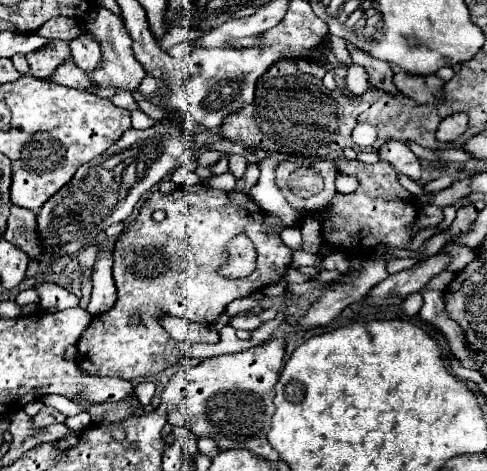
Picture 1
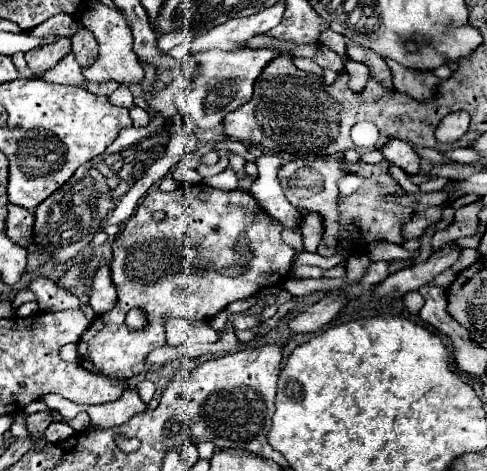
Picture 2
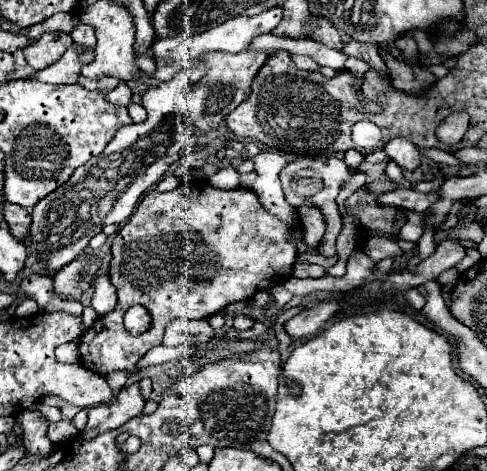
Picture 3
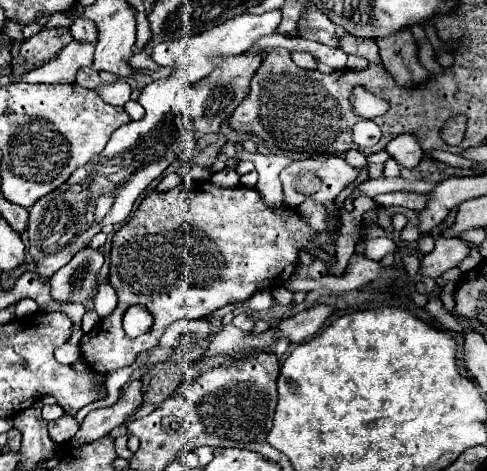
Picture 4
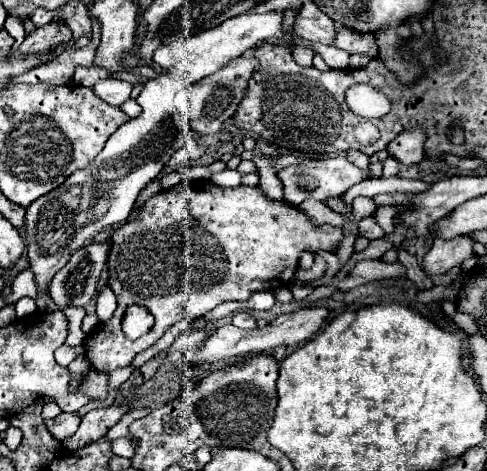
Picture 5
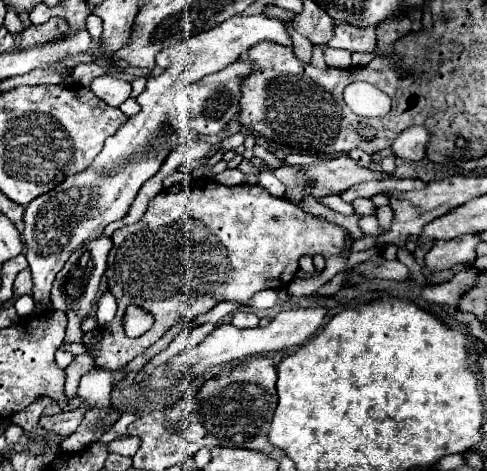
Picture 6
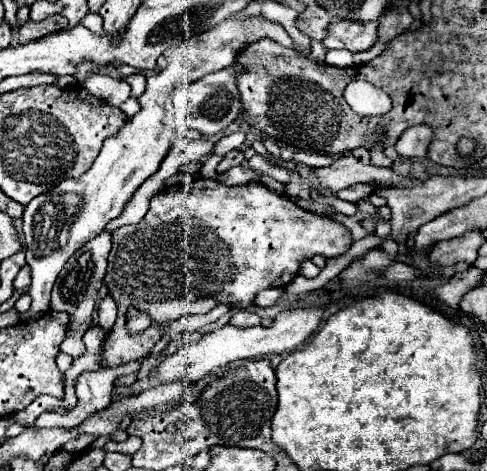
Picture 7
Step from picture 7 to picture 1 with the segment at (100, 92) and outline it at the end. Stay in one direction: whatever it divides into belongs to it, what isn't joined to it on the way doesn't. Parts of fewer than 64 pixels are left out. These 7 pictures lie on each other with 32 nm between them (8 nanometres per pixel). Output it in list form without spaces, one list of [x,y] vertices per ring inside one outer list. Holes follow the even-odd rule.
[[[118,90],[110,100],[112,100],[114,106],[120,106],[120,108],[128,108],[128,110],[136,110],[138,108],[130,90]]]

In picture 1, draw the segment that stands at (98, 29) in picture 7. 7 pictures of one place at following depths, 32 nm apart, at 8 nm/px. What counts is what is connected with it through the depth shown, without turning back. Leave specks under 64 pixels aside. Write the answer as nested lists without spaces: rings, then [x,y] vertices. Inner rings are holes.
[[[70,60],[56,68],[48,80],[71,88],[82,88],[82,90],[88,90],[92,86],[86,73]]]

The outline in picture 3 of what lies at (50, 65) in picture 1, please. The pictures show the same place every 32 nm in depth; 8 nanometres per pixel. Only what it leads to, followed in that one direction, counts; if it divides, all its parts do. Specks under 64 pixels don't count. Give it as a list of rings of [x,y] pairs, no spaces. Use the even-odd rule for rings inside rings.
[[[46,32],[42,34],[40,38],[34,38],[32,44],[28,44],[26,48],[22,48],[24,56],[26,56],[26,62],[34,68],[34,70],[40,70],[40,68],[46,68],[48,64],[56,62],[64,48],[68,48],[72,44],[72,36],[66,34],[66,32]]]

